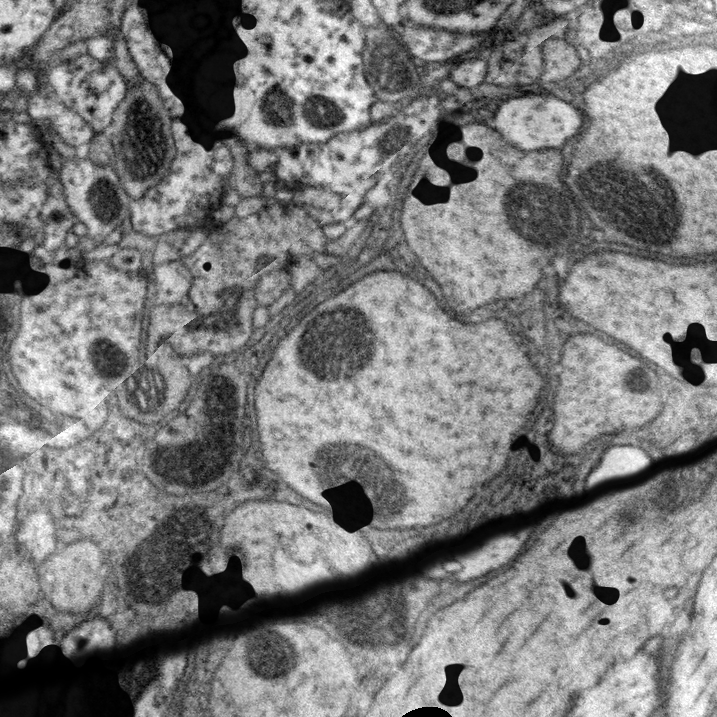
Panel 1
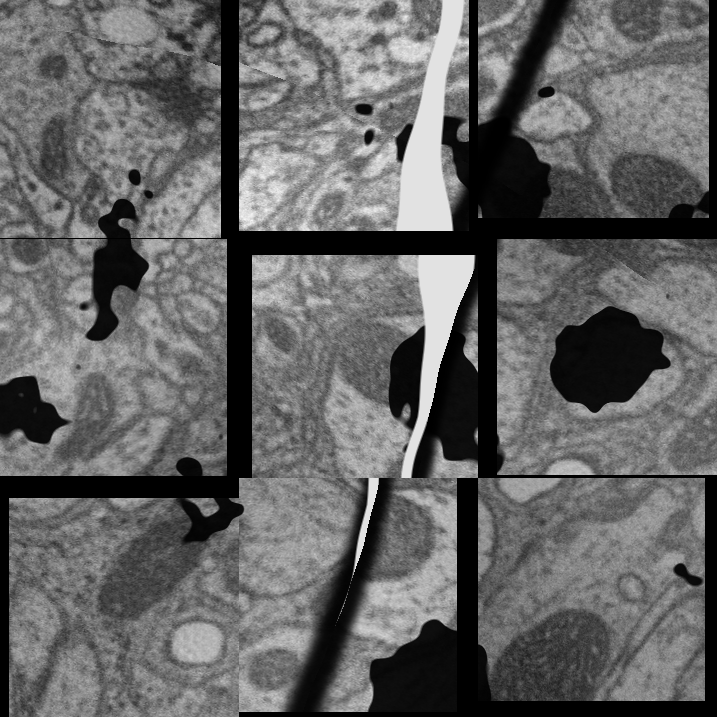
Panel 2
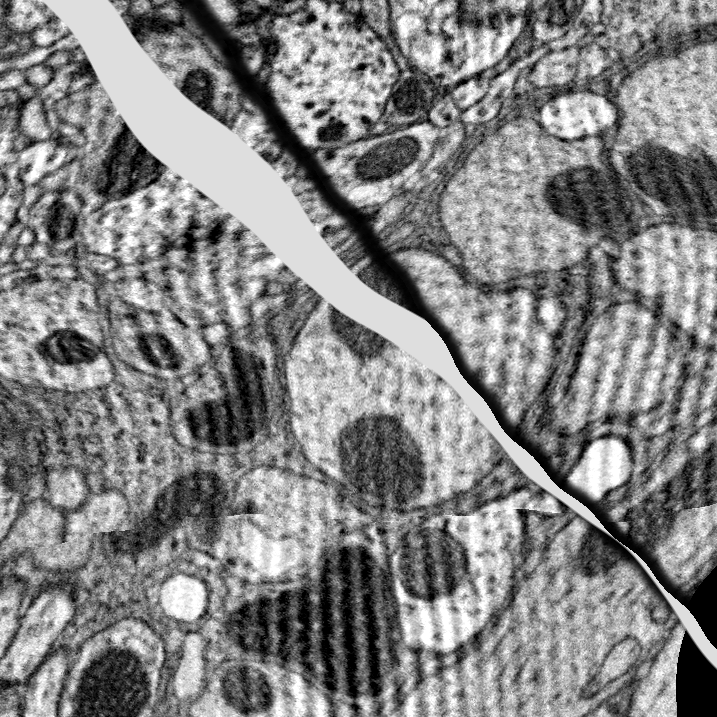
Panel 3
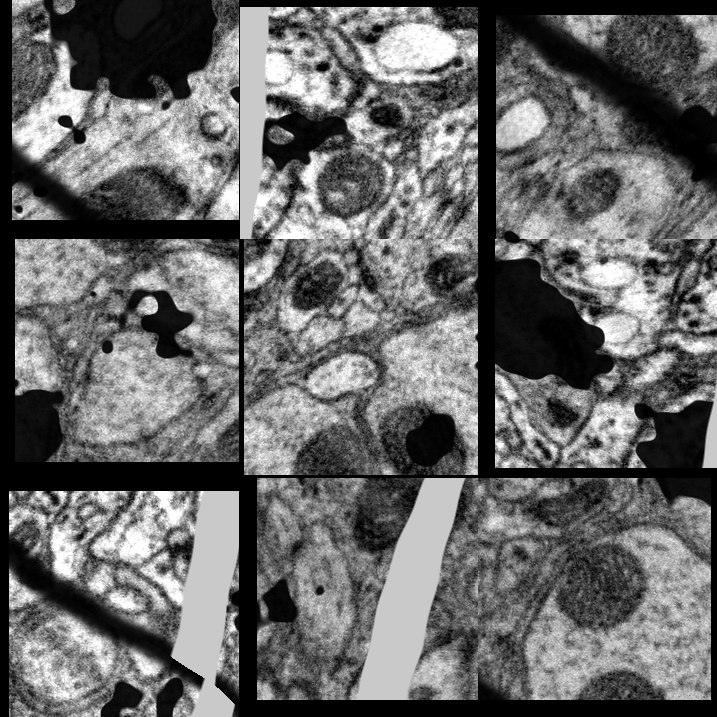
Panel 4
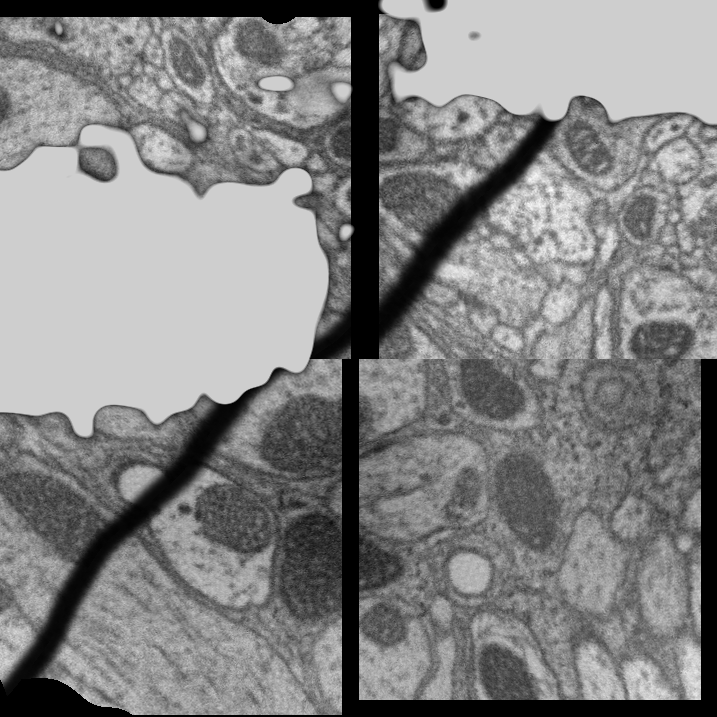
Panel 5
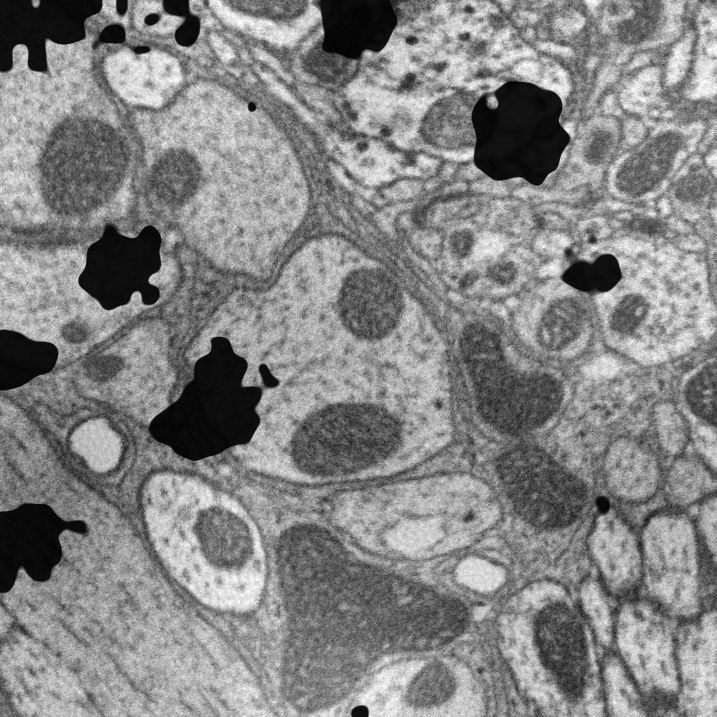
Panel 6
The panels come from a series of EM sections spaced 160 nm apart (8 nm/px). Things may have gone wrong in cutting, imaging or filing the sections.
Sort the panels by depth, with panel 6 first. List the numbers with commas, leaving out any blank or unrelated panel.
6, 1, 3, 5, 4, 2

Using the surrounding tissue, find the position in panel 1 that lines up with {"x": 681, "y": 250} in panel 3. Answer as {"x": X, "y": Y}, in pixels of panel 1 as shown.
{"x": 635, "y": 290}

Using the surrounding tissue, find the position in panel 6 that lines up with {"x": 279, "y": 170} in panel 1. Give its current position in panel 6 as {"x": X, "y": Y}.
{"x": 452, "y": 173}

